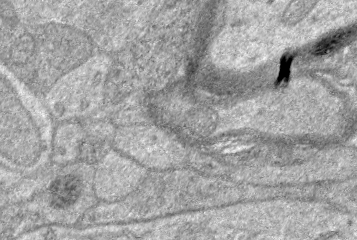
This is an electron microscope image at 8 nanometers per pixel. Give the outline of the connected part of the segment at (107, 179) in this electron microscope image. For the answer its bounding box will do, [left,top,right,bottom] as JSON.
[94,147,149,203]

